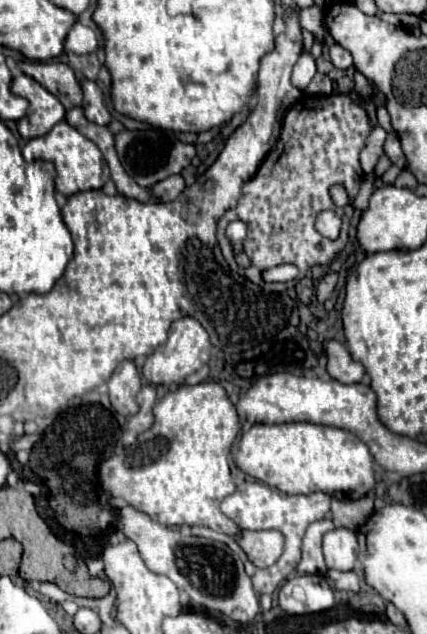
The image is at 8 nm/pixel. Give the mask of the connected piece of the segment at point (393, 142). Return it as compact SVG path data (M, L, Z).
M389 134L387 136L383 150L385 150L385 154L391 158L391 162L395 166L399 166L399 168L405 168L407 166L407 158L405 158L405 154L401 150L401 144L399 144L399 138L395 134Z

